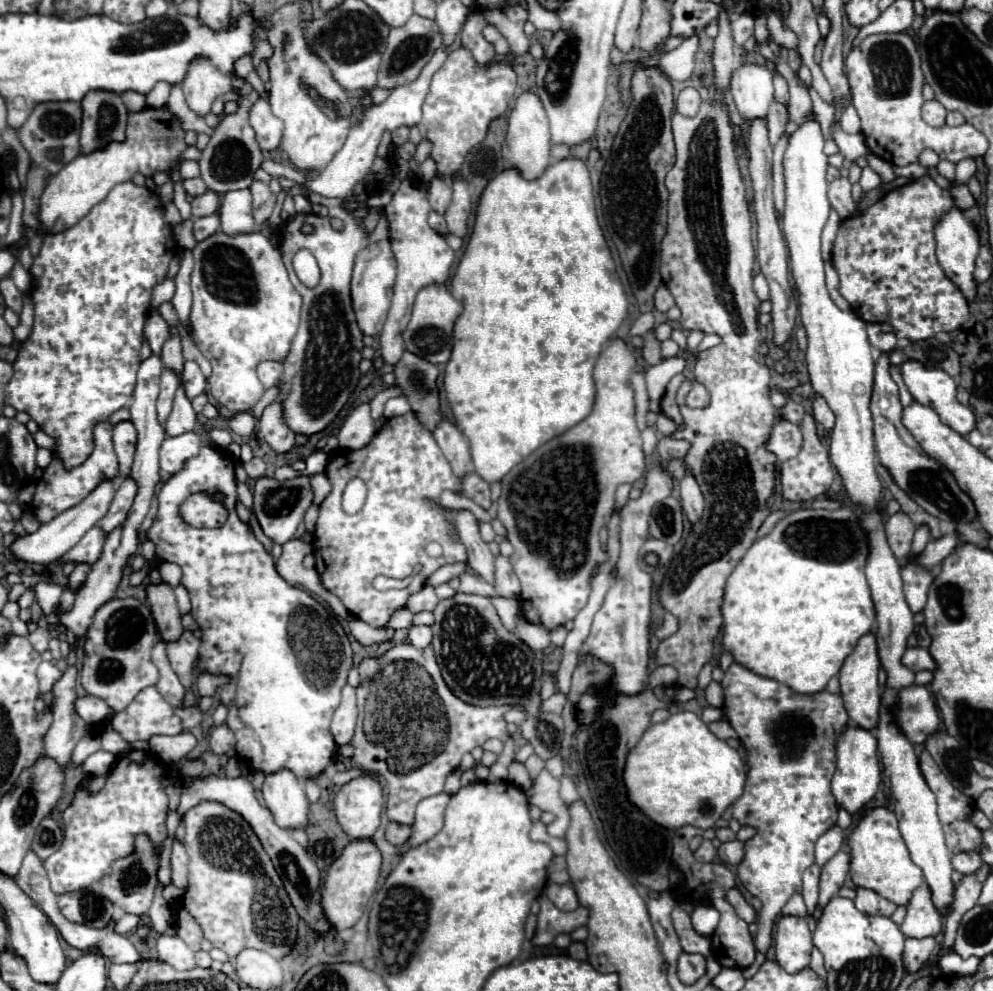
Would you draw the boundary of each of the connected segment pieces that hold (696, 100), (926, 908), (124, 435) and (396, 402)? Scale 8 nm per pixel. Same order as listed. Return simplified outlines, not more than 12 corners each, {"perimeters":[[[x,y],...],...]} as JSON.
{"perimeters":[[[684,88],[676,98],[676,112],[694,116],[702,104],[696,88]],[[926,884],[914,892],[900,930],[906,938],[942,932]],[[132,422],[114,426],[114,450],[120,478],[130,476],[136,452]],[[404,396],[386,402],[386,418],[410,412]]]}

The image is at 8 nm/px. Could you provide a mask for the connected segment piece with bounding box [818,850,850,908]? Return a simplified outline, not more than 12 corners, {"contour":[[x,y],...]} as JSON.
{"contour":[[840,850],[822,866],[820,906],[838,894],[850,870],[850,854]]}

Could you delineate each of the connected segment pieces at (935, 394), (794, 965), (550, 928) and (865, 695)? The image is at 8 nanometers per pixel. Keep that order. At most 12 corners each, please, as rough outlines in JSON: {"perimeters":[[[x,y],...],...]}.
{"perimeters":[[[908,360],[902,378],[914,400],[932,408],[960,436],[976,428],[976,414],[956,400],[944,370]],[[782,916],[776,962],[796,974],[808,968],[812,934],[804,918]],[[540,896],[536,946],[552,944],[588,922],[588,910],[578,906],[562,912]],[[862,636],[838,678],[858,728],[878,724],[876,636]]]}

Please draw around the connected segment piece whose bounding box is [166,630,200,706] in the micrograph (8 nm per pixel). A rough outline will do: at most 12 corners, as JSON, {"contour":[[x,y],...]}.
{"contour":[[184,630],[166,642],[168,660],[184,684],[182,706],[196,706],[192,692],[200,640]]}

